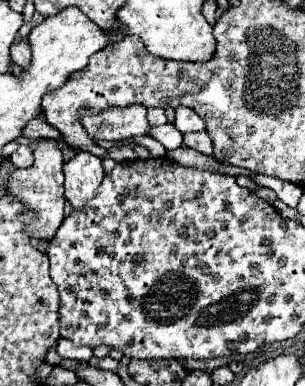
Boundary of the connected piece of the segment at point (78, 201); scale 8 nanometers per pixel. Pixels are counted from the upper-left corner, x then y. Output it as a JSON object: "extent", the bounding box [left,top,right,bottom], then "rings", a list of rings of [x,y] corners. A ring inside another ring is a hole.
{"extent":[63,151,105,211],"rings":[[[87,151],[77,153],[69,163],[65,163],[63,173],[65,173],[65,199],[71,203],[75,211],[83,209],[83,205],[95,197],[95,191],[105,177],[101,159]]]}

